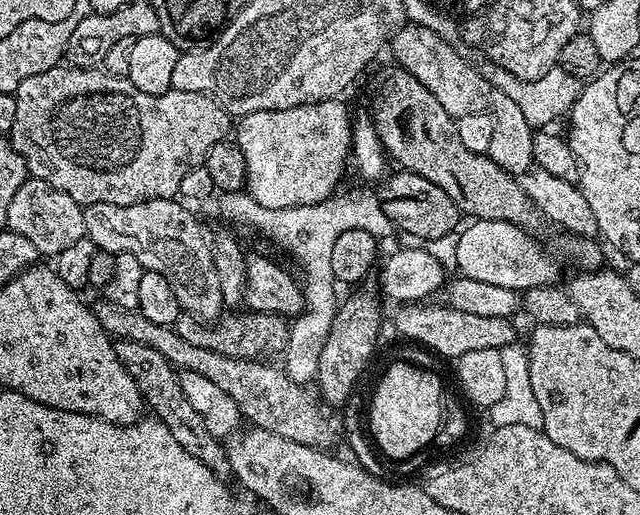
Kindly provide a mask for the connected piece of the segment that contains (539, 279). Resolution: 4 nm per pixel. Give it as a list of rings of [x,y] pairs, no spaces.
[[[478,218],[468,223],[465,231],[457,234],[455,266],[471,280],[483,280],[486,284],[499,284],[499,288],[511,288],[518,292],[532,286],[547,286],[558,281],[557,266],[553,258],[536,242],[530,231],[503,220]]]

